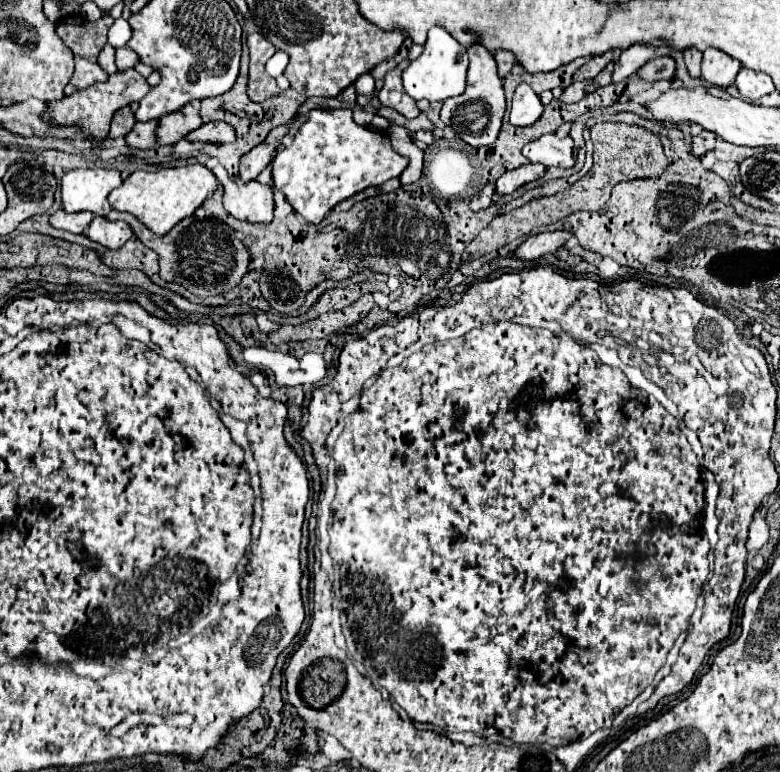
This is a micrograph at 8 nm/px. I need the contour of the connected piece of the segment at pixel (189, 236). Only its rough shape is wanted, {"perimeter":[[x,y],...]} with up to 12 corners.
{"perimeter":[[183,219],[159,237],[131,225],[159,255],[161,277],[199,297],[249,273],[251,253],[217,219]]}

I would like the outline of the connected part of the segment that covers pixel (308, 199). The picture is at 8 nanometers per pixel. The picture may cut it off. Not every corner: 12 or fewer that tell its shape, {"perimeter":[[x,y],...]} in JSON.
{"perimeter":[[313,109],[273,159],[309,223],[407,159],[351,109]]}

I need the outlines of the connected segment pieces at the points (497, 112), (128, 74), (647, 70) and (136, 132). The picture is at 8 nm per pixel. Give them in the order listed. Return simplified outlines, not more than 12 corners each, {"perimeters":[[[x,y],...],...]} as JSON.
{"perimeters":[[[467,49],[463,95],[443,101],[441,121],[465,143],[495,143],[505,113],[491,51]],[[135,69],[49,103],[47,117],[81,125],[101,145],[113,113],[151,85]],[[657,57],[639,69],[645,81],[673,79],[675,59]],[[135,123],[127,145],[153,149],[155,123]]]}

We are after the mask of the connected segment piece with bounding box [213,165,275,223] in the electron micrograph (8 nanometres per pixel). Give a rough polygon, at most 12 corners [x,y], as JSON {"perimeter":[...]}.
{"perimeter":[[221,165],[223,205],[235,219],[271,223],[271,185],[233,181]]}

